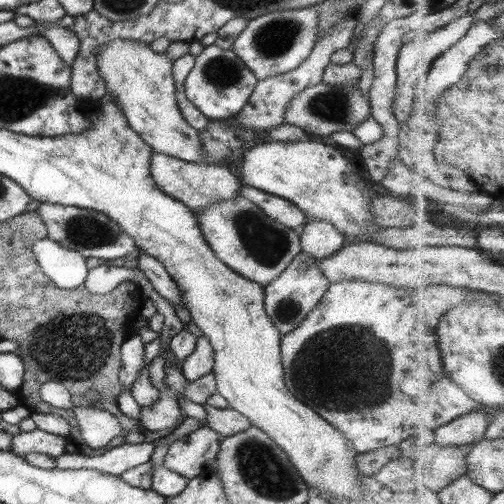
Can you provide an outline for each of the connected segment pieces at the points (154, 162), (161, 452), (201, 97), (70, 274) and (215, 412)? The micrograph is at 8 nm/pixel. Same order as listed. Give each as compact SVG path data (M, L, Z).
M152 151L149 160L149 172L155 186L172 199L184 204L193 213L199 209L207 208L209 203L215 201L227 201L235 195L241 195L241 182L223 166L215 166L209 163L191 163L177 160L171 156L164 156Z
M159 442L154 447L148 460L151 463L150 490L165 499L179 495L179 492L182 492L188 481L183 476L175 474L175 472L171 472L163 466L163 457L166 455L167 447L167 443Z
M210 44L203 46L201 52L194 56L193 67L183 82L183 93L207 120L223 120L236 115L245 106L257 81L233 50L223 50Z
M45 237L31 246L33 257L47 278L60 289L75 289L83 285L87 274L86 258L79 252L59 246Z
M203 404L203 409L206 412L205 426L221 437L244 432L251 426L243 415L231 408L217 409Z

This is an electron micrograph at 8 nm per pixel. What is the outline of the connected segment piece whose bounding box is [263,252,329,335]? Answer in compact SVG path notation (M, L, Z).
M303 252L295 254L287 268L263 287L263 306L267 318L275 325L279 334L286 335L307 316L307 313L311 312L327 287L329 287L329 280L317 268L317 259Z

